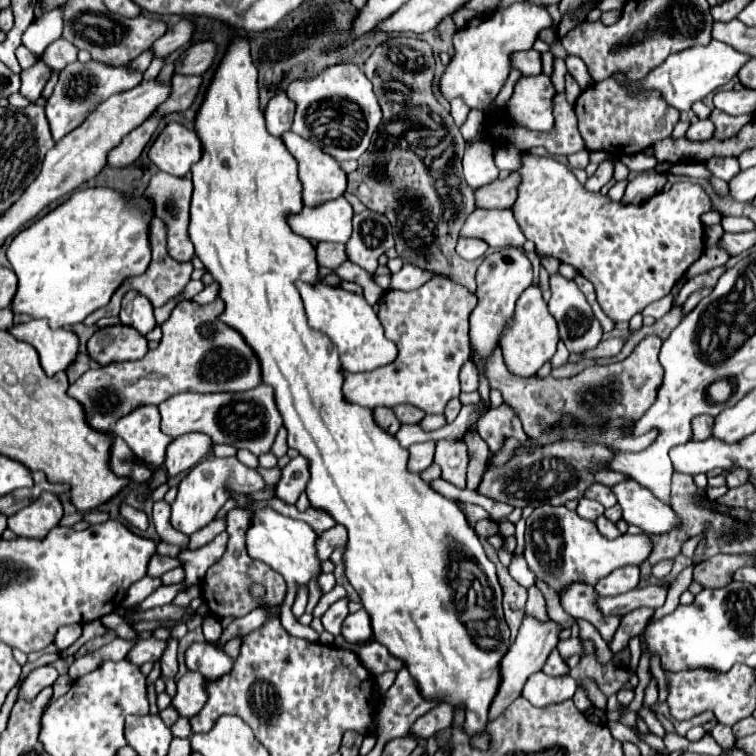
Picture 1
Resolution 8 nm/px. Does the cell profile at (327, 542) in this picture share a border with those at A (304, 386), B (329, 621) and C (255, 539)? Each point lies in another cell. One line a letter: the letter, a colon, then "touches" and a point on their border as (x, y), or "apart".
A: touches (346, 531)
B: apart
C: touches (314, 550)

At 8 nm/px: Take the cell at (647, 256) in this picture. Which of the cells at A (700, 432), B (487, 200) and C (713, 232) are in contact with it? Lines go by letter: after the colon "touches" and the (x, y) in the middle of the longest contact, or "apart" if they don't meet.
A: apart
B: touches (518, 187)
C: touches (704, 237)

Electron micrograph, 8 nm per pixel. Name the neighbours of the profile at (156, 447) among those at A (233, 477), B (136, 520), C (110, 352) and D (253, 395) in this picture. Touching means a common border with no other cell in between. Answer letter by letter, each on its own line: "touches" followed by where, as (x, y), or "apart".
A: apart
B: apart
C: apart
D: touches (160, 424)

